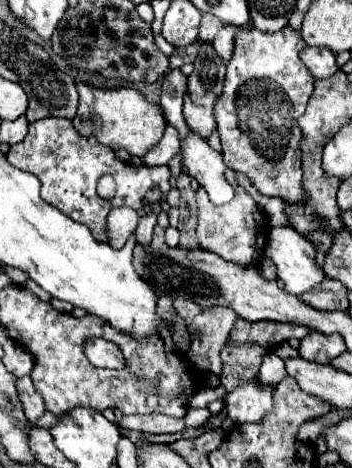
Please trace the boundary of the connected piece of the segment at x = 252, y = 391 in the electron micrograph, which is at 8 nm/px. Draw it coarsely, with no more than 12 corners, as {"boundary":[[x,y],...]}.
{"boundary":[[255,378],[227,394],[227,416],[259,422],[273,406],[273,386]]}

